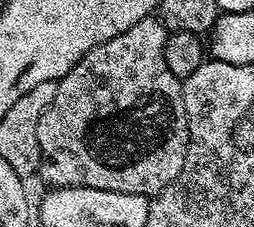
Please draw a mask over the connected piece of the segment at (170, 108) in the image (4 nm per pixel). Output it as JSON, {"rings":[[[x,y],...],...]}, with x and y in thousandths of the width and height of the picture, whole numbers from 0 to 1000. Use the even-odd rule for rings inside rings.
{"rings":[[[587,79],[559,97],[528,97],[512,132],[465,150],[465,167],[433,167],[433,185],[402,185],[370,203],[287,300],[260,322],[220,374],[213,449],[150,520],[150,643],[157,648],[154,789],[173,789],[205,828],[366,828],[370,837],[433,837],[465,855],[543,855],[610,872],[661,811],[681,811],[701,767],[724,744],[724,700],[740,687],[740,524],[724,463],[724,392],[717,357],[669,326],[669,291],[654,291],[646,189],[661,163],[626,84]]]}

